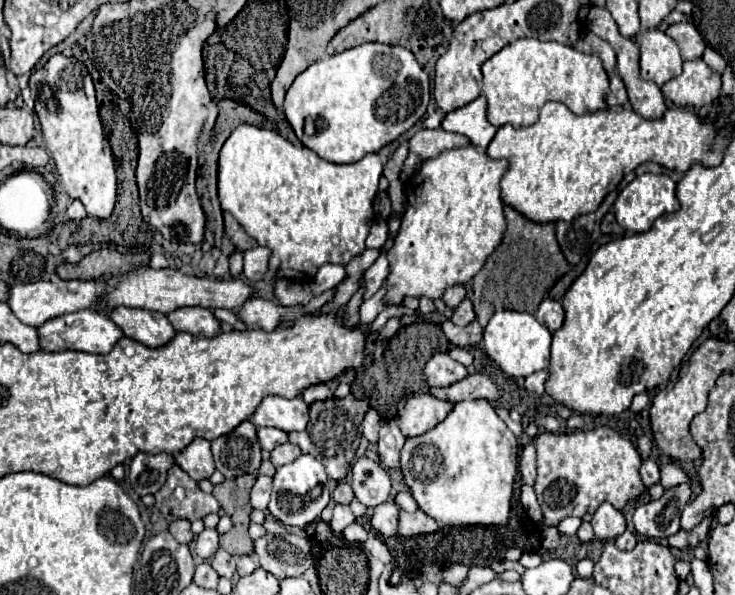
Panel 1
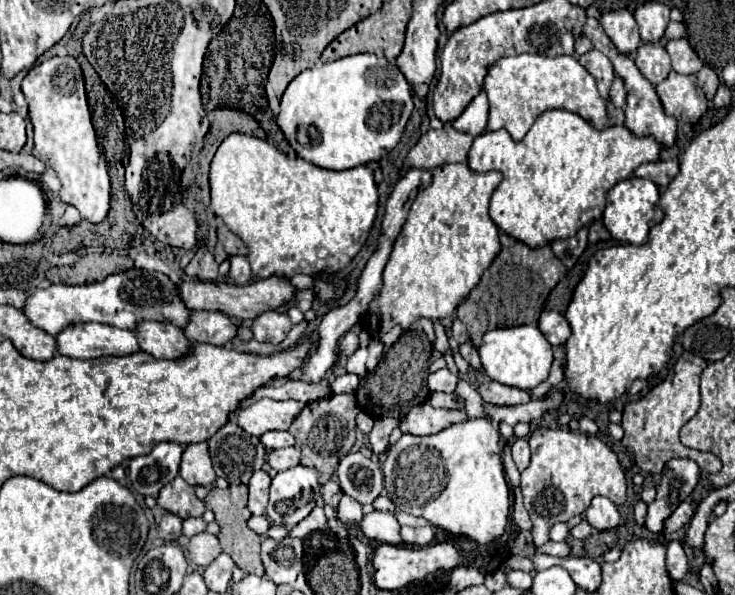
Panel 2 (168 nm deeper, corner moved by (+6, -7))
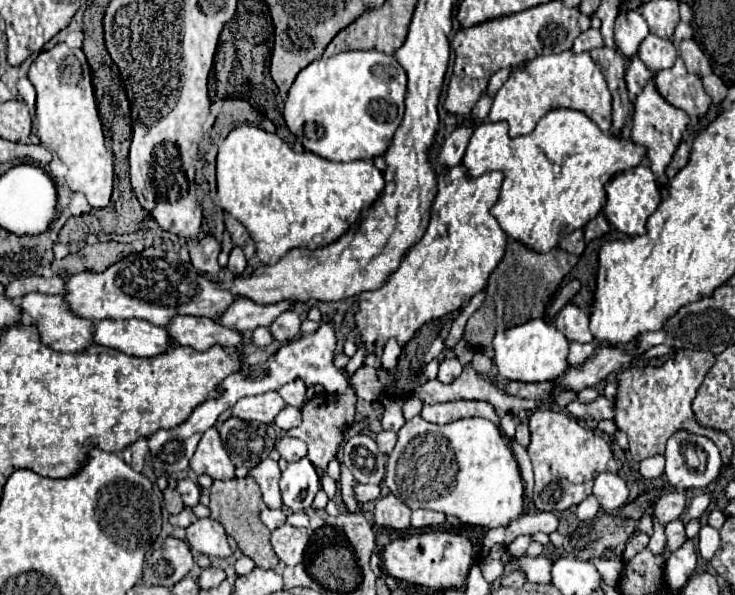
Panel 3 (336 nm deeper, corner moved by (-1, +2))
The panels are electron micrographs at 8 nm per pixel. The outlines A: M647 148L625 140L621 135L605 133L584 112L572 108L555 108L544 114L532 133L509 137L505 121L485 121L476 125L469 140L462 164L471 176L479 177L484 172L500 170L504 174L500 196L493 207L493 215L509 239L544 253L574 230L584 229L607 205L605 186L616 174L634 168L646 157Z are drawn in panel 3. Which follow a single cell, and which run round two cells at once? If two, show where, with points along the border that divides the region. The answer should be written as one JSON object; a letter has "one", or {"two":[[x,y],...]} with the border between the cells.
{"A":"one"}

